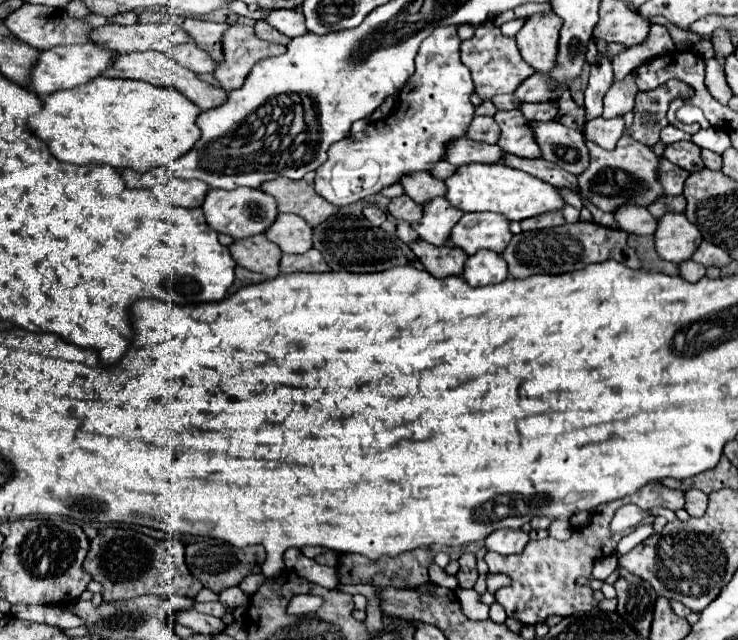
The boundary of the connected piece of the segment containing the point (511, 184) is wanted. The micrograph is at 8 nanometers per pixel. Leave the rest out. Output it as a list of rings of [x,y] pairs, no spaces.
[[[471,164],[471,166],[459,166],[447,180],[447,194],[445,200],[451,202],[451,206],[463,210],[463,212],[497,212],[503,214],[509,220],[525,220],[543,212],[561,210],[565,206],[563,198],[557,194],[557,190],[541,182],[535,176],[529,176],[527,172],[519,172],[515,168],[507,168],[505,164]]]

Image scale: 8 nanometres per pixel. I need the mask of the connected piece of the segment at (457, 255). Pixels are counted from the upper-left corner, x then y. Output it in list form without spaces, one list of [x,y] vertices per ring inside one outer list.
[[[415,240],[409,244],[419,262],[425,266],[429,274],[435,278],[443,276],[459,276],[463,272],[467,252],[457,246],[431,246],[423,240]]]

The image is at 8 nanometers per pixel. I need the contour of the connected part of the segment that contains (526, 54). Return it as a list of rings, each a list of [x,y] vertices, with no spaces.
[[[553,12],[533,14],[525,20],[523,28],[517,32],[517,46],[527,64],[537,72],[547,72],[555,66],[557,40],[561,30],[561,18]]]

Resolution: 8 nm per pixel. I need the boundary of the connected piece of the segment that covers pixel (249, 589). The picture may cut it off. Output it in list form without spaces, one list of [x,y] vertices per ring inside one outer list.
[[[259,572],[259,574],[251,574],[251,576],[247,576],[247,578],[243,578],[243,582],[239,584],[239,588],[247,594],[247,596],[251,596],[255,590],[259,590],[259,584],[265,580],[265,574],[263,572]]]

